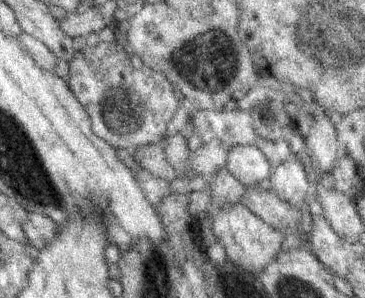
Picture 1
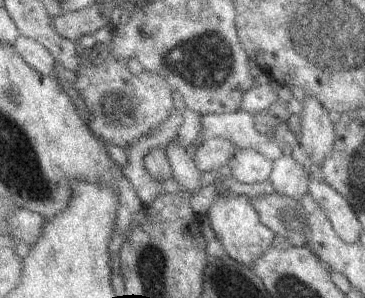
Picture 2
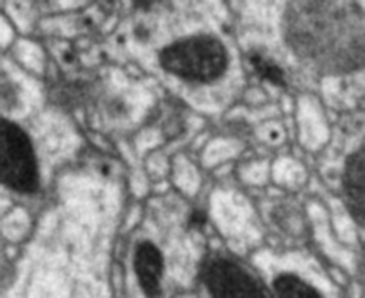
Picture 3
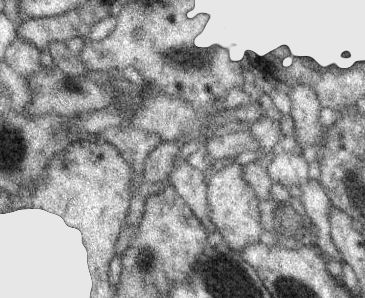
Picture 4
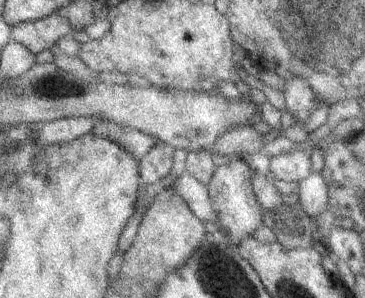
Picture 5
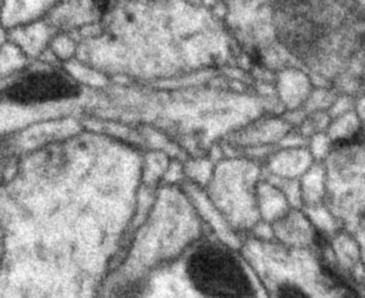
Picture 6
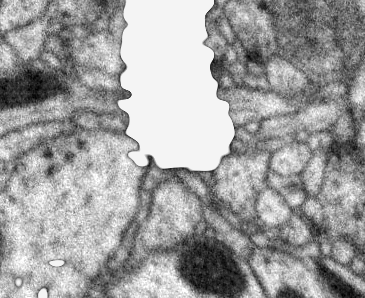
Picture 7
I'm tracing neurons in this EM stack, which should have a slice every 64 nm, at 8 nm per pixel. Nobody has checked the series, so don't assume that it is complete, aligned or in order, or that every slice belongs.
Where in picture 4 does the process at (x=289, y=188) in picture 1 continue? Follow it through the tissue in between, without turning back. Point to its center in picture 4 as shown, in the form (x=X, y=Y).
(x=285, y=169)

